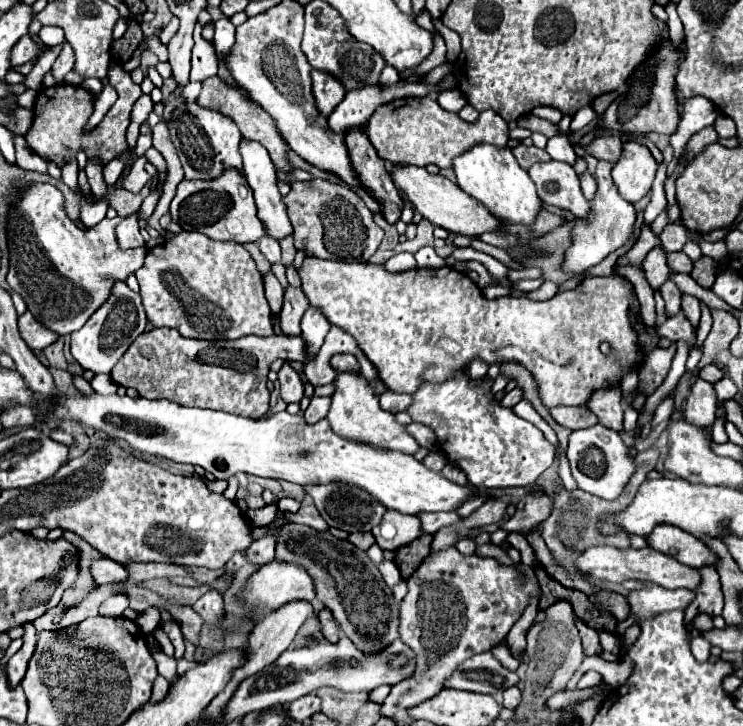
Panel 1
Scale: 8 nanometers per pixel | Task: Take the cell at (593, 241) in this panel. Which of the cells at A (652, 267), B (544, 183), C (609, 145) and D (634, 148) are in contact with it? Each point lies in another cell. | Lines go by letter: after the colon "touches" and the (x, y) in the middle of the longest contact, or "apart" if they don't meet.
A: apart
B: touches (588, 213)
C: touches (606, 161)
D: touches (618, 188)

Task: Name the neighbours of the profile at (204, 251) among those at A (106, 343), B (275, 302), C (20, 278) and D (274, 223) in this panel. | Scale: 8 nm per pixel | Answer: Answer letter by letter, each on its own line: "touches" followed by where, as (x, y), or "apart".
A: touches (143, 307)
B: touches (268, 304)
C: touches (142, 263)
D: apart

